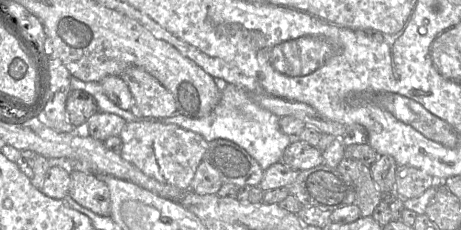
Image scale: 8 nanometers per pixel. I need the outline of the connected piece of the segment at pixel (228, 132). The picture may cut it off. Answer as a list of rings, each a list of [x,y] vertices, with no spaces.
[[[220,82],[220,83],[221,83],[221,94],[222,94],[221,100],[218,103],[218,105],[213,109],[213,111],[210,114],[208,114],[207,116],[202,117],[202,118],[190,118],[190,117],[186,117],[186,116],[184,116],[184,115],[182,115],[180,113],[176,113],[174,116],[167,117],[167,118],[162,118],[162,119],[147,119],[147,120],[159,120],[159,121],[161,121],[164,124],[175,124],[175,125],[178,125],[179,127],[181,127],[183,129],[186,129],[186,130],[189,130],[189,131],[192,131],[192,132],[195,132],[195,133],[200,134],[207,142],[211,142],[212,140],[216,140],[216,139],[227,139],[227,140],[233,141],[234,143],[236,143],[237,145],[239,145],[240,147],[242,147],[243,149],[245,149],[259,163],[259,165],[261,166],[261,168],[264,171],[268,167],[270,167],[271,165],[280,162],[285,149],[295,139],[295,138],[293,138],[293,137],[285,134],[284,132],[282,132],[280,130],[279,122],[278,122],[280,117],[278,117],[277,115],[275,115],[275,114],[271,113],[270,111],[262,108],[261,106],[259,106],[252,99],[252,97],[250,96],[250,94],[247,91],[239,88],[236,85],[233,85],[233,84],[230,84],[230,83],[227,83],[227,82]]]

